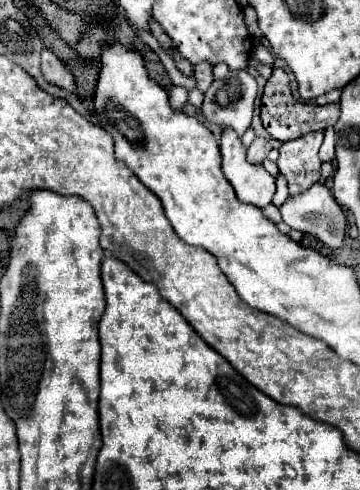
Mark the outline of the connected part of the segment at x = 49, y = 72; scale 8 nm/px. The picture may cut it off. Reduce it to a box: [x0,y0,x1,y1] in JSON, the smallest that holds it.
[41,48,75,92]

